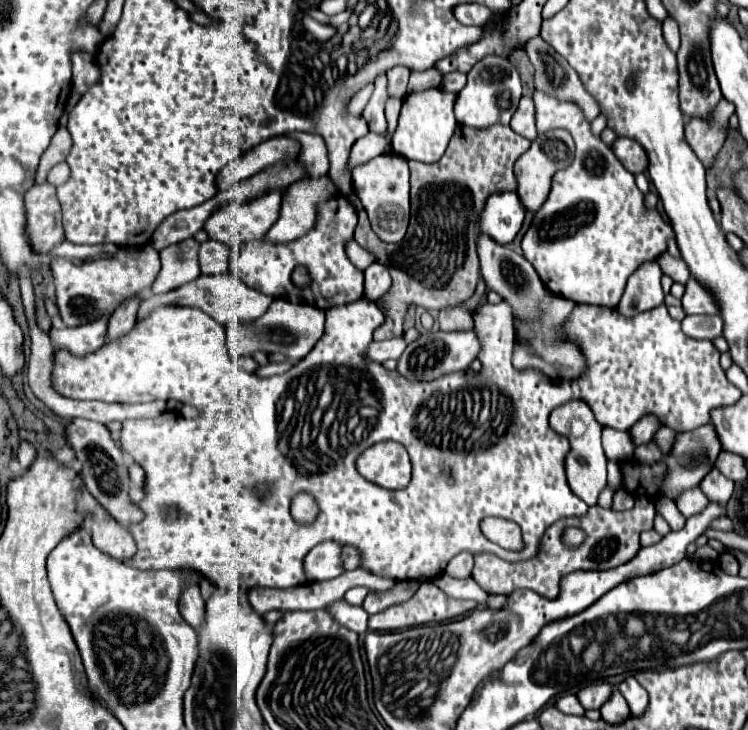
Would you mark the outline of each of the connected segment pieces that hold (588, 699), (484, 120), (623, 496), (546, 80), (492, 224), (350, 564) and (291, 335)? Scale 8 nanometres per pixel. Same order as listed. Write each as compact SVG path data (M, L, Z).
M601 682L601 684L589 684L583 690L579 690L577 698L581 700L585 710L599 710L613 694L613 686L609 682Z
M485 56L467 74L467 86L457 100L457 122L473 128L489 128L493 124L509 124L521 98L521 78L517 68L505 56Z
M619 490L615 493L615 498L613 498L614 511L630 510L633 508L634 504L634 497L625 490Z
M535 36L535 42L531 40L525 46L531 46L531 64L535 66L535 88L541 88L543 92L555 92L563 100L575 100L575 104L585 112L585 116L589 116L589 120L599 116L597 100L593 100L589 96L589 92L585 92L585 86L583 86L579 74L565 62L565 58L561 54L557 54L541 36Z
M499 192L489 196L481 214L481 230L501 244L509 244L521 230L525 206L515 192Z
M345 546L343 556L345 556L345 570L355 570L361 566L361 554L355 546Z
M277 298L261 316L261 320L253 324L229 324L225 326L227 330L227 350L233 360L239 356L251 356L253 352L261 350L267 354L285 354L289 362L299 362L305 354L311 352L311 348L317 344L317 340L323 334L323 322L325 322L325 312L313 306L305 304L291 304L291 302Z

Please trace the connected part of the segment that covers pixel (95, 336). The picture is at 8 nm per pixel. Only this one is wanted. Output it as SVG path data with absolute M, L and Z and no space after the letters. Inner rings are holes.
M107 318L79 326L79 328L55 328L51 326L49 338L55 350L67 350L73 356L87 356L89 352L99 350L105 344L105 326Z

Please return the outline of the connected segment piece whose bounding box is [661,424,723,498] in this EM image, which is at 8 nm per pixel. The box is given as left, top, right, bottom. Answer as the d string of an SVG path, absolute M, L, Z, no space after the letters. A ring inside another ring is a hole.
M705 424L705 426L691 430L691 432L681 432L677 436L677 444L673 446L673 452L669 452L669 456L665 456L665 464L667 464L669 472L667 472L665 484L661 488L661 494L673 498L673 496L677 496L677 492L681 488L697 486L705 478L709 468L715 466L715 460L721 450L723 448L721 448L721 442L719 442L719 436L717 436L713 424Z

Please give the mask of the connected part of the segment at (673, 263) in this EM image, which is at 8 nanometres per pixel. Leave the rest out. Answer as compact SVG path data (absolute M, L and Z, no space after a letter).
M663 252L663 254L659 256L659 264L661 264L661 270L663 270L667 276L671 276L675 282L687 284L687 280L689 280L689 270L685 268L685 262L683 262L681 258L673 260L667 252Z

